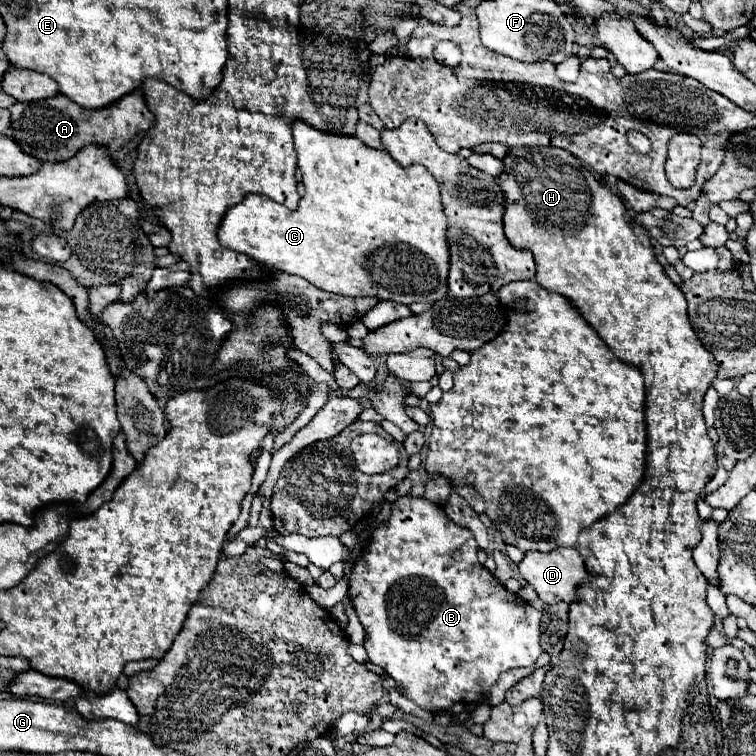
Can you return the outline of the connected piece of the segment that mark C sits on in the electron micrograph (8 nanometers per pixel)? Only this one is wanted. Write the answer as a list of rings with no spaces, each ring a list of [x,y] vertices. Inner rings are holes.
[[[295,121],[291,127],[299,159],[297,167],[307,191],[299,207],[289,211],[269,197],[247,195],[223,217],[219,227],[221,245],[245,253],[271,269],[299,275],[315,287],[337,295],[377,297],[403,305],[435,303],[443,299],[447,295],[449,245],[447,217],[435,177],[423,165],[401,167],[387,151],[371,149],[357,137],[329,135],[301,121]]]

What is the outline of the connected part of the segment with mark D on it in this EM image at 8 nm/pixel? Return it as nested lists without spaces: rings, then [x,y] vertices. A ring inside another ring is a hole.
[[[557,547],[551,553],[539,553],[539,551],[529,551],[525,553],[525,559],[517,565],[521,577],[537,591],[539,599],[545,601],[547,605],[565,601],[565,603],[575,603],[577,589],[589,581],[589,573],[585,569],[585,563],[579,555],[579,551],[573,547]]]

